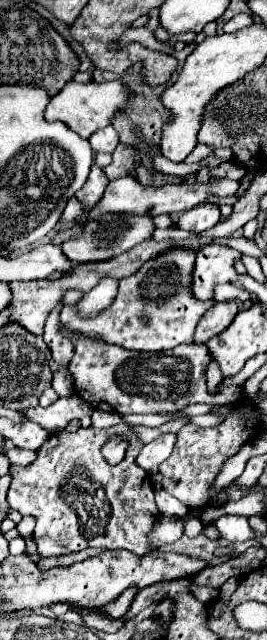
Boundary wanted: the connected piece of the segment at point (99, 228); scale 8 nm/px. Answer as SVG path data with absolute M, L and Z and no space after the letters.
M104 216L104 220L96 224L84 224L84 234L74 240L66 240L62 244L64 254L72 262L96 262L96 260L108 260L112 256L118 256L122 252L128 252L136 244L150 238L154 230L150 216Z

